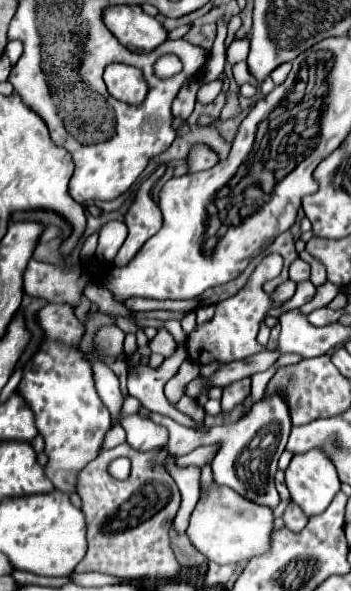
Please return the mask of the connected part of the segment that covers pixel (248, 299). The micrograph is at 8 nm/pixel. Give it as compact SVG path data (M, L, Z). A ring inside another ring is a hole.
M268 255L252 273L248 285L238 291L232 299L220 301L216 305L216 313L214 319L204 323L204 325L196 325L196 329L190 333L188 337L188 357L194 363L210 363L210 361L220 361L220 363L228 363L228 361L240 361L246 359L254 353L260 353L264 347L260 347L256 343L256 335L260 329L260 323L266 315L266 311L270 309L270 295L262 291L262 283L268 279L274 279L278 273L282 271L282 257L280 255Z

